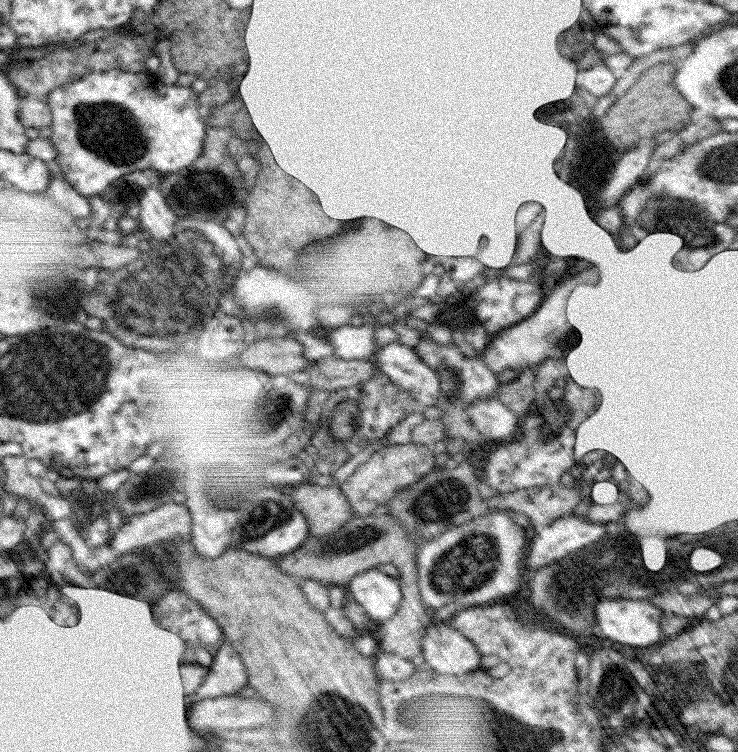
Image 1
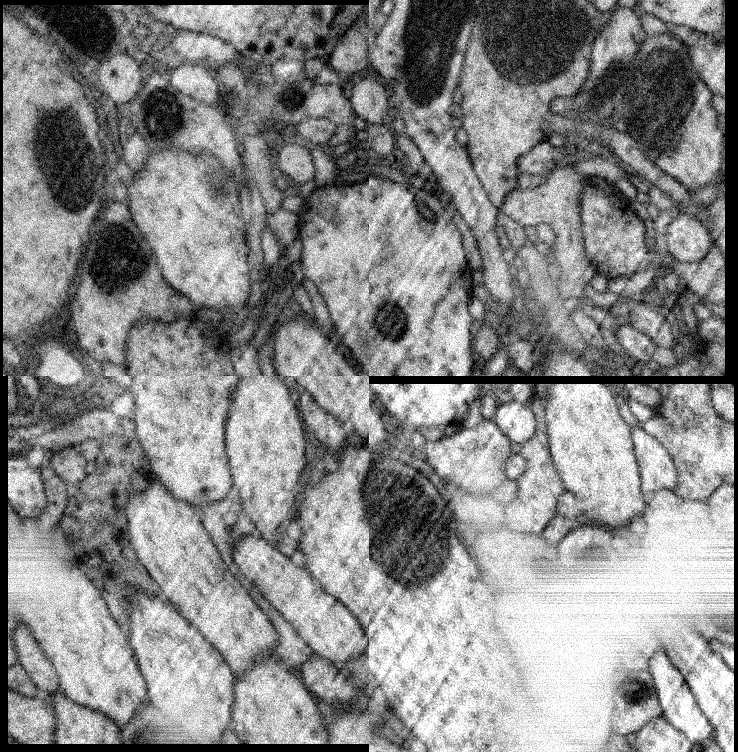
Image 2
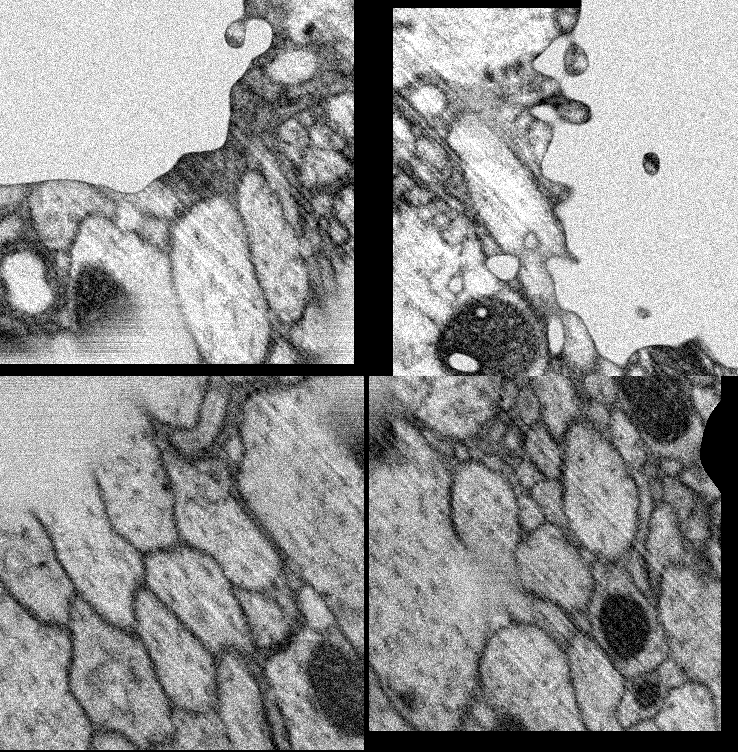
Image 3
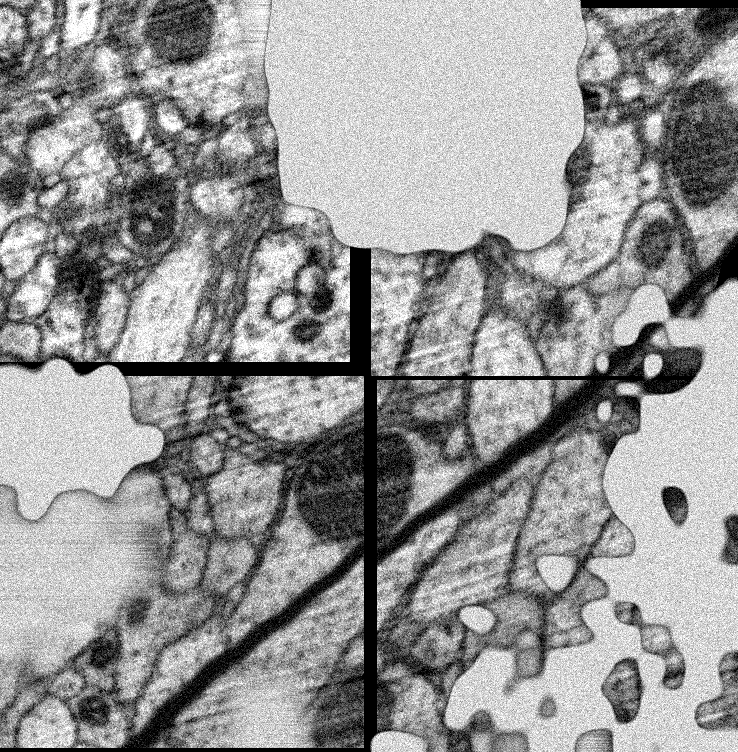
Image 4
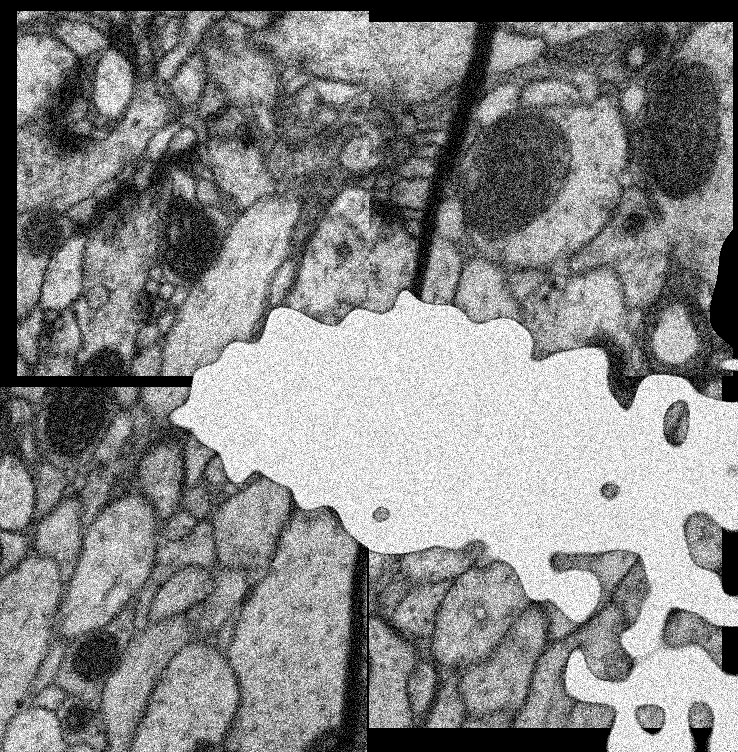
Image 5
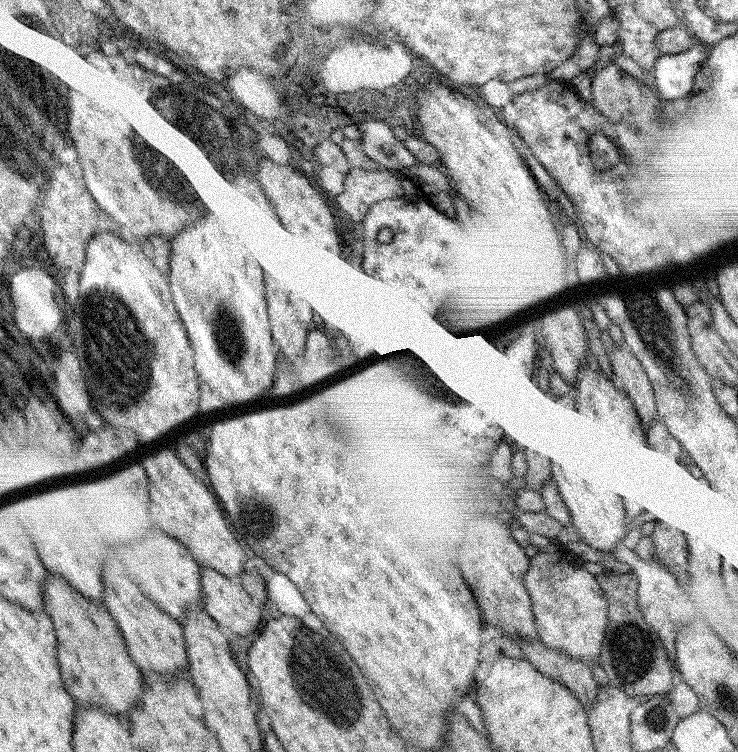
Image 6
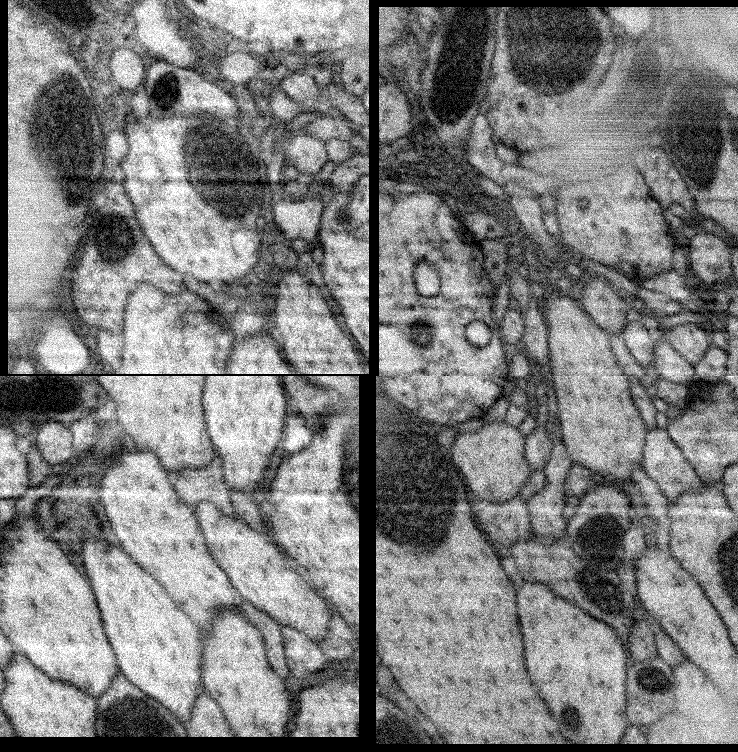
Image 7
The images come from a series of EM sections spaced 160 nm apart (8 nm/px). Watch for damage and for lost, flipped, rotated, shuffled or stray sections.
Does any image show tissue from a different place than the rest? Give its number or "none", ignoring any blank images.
1

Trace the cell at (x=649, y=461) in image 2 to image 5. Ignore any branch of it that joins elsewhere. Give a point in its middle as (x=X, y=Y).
(x=59, y=534)

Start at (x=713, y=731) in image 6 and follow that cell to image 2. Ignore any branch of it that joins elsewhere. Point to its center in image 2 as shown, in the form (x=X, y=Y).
(x=679, y=704)

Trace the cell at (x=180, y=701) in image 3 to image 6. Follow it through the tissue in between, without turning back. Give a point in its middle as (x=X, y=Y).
(x=158, y=644)

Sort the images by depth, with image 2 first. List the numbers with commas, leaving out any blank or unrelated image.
2, 7, 4, 5, 3, 6

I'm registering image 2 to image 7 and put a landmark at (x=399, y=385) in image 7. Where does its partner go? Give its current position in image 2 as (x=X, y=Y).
(x=389, y=400)

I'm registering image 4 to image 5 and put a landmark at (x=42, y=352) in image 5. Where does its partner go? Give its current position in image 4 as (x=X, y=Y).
(x=3, y=330)

